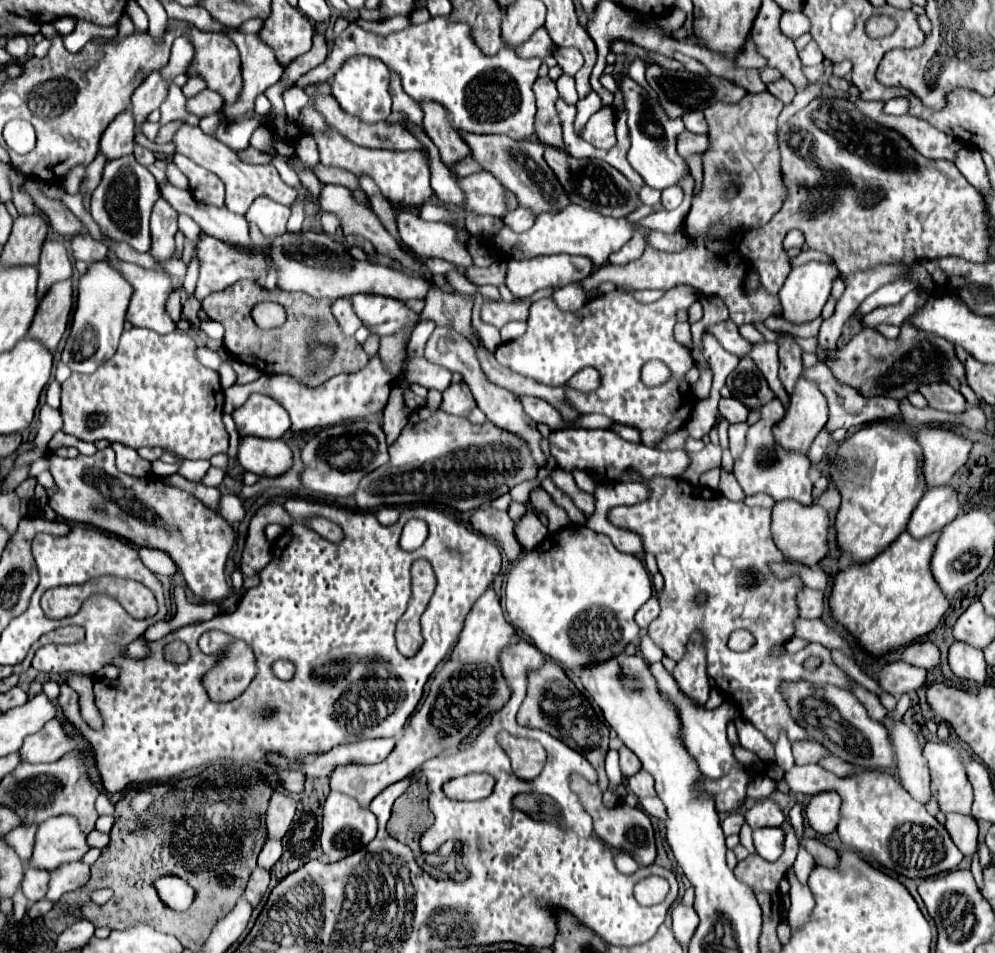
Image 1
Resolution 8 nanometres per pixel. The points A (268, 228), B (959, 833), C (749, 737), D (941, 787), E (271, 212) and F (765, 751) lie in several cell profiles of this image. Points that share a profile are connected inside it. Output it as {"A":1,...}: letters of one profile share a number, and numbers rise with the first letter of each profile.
{"A":1,"B":2,"C":3,"D":4,"E":1,"F":3}

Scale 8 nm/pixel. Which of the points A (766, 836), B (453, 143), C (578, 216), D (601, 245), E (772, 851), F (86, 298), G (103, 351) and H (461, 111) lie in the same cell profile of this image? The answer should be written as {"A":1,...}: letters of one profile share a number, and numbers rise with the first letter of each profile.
{"A":1,"B":2,"C":3,"D":3,"E":1,"F":4,"G":4,"H":5}

